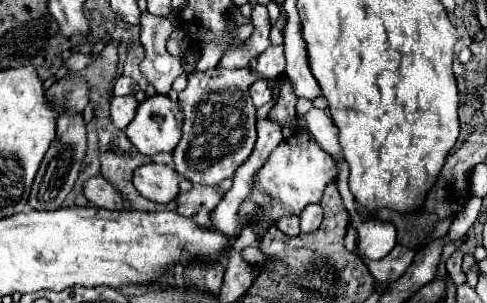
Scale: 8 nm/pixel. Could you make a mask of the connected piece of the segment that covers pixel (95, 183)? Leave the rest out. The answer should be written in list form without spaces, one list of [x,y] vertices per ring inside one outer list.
[[[102,175],[92,177],[84,183],[84,195],[90,203],[94,203],[96,207],[104,207],[104,209],[124,209],[124,197],[122,193],[110,185],[110,181],[106,181]]]

